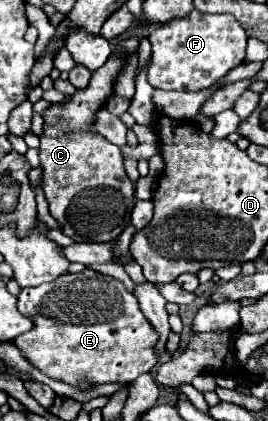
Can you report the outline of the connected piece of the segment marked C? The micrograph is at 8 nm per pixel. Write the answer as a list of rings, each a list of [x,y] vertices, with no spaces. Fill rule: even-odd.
[[[112,56],[102,68],[98,68],[98,72],[92,74],[90,88],[86,88],[86,92],[76,92],[72,100],[66,104],[52,104],[44,116],[46,118],[44,136],[40,138],[40,168],[42,168],[40,186],[44,190],[52,218],[60,224],[60,230],[74,242],[116,240],[122,234],[122,230],[130,224],[130,212],[134,208],[136,186],[124,170],[124,158],[120,148],[114,148],[114,144],[102,140],[102,136],[92,136],[90,132],[96,108],[102,108],[110,96],[110,78],[114,76],[114,68],[118,68],[118,60],[114,60]]]

